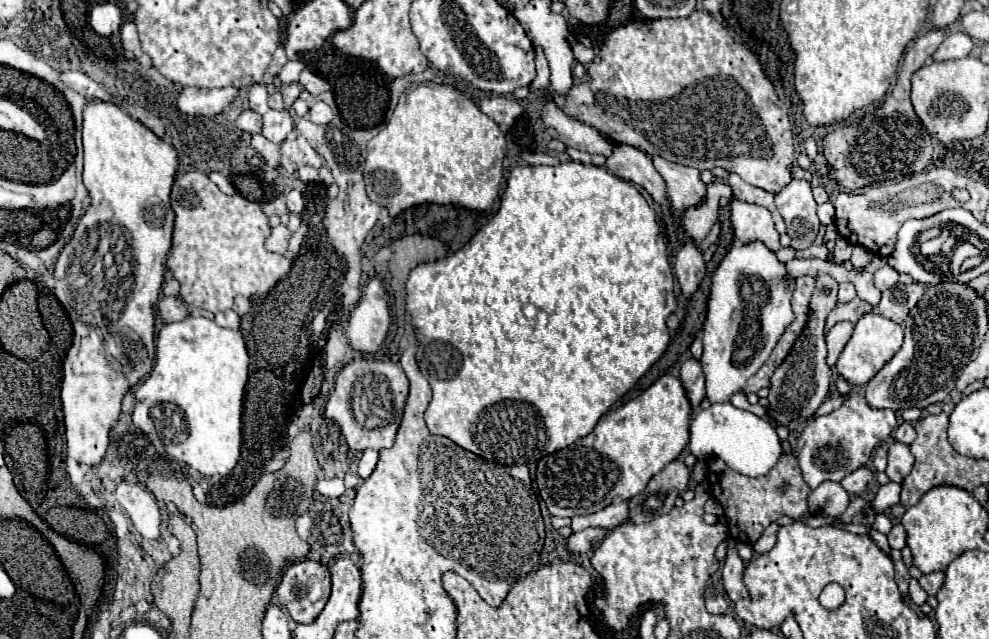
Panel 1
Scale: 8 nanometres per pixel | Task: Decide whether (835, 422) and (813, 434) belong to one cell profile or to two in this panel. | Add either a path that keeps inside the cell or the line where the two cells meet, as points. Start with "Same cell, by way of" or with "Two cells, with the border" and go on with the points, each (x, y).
Same cell, by way of (827, 420)

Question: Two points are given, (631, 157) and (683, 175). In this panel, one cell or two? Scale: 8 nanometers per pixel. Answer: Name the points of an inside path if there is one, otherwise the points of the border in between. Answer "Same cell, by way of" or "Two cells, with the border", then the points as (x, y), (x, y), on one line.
Two cells, with the border (652, 157), (653, 164), (655, 165), (657, 172), (659, 172), (659, 174), (663, 176), (665, 182), (667, 183), (667, 192), (670, 200), (670, 208)

